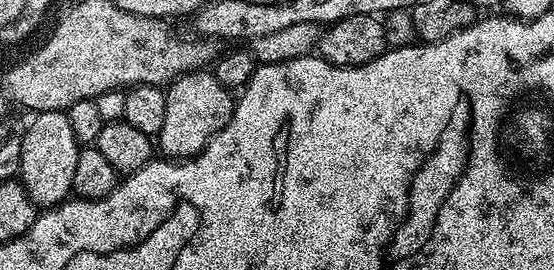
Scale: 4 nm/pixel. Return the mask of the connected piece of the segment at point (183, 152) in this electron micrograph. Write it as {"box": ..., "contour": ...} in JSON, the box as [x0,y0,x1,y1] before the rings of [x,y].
{"box":[156,69,236,161],"contour":[[[206,69],[189,71],[187,75],[181,75],[165,88],[165,92],[164,129],[160,129],[160,133],[156,137],[156,147],[165,158],[171,161],[181,161],[190,159],[193,155],[199,155],[208,145],[208,141],[212,141],[212,137],[216,133],[220,133],[220,129],[224,129],[224,125],[228,125],[234,112],[236,99],[231,88],[220,85],[220,81],[216,81],[214,74]]]}

